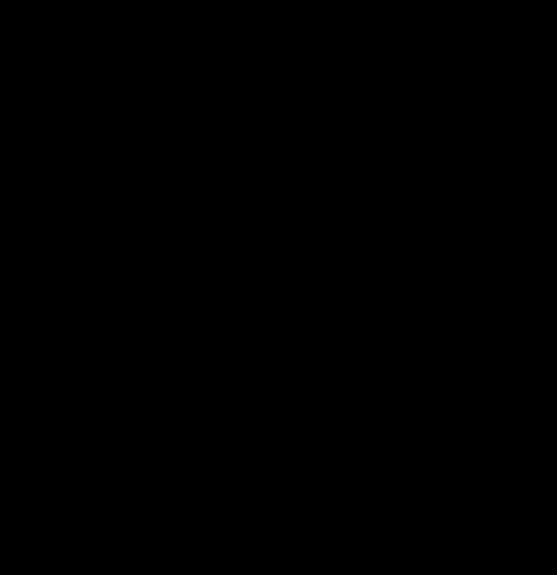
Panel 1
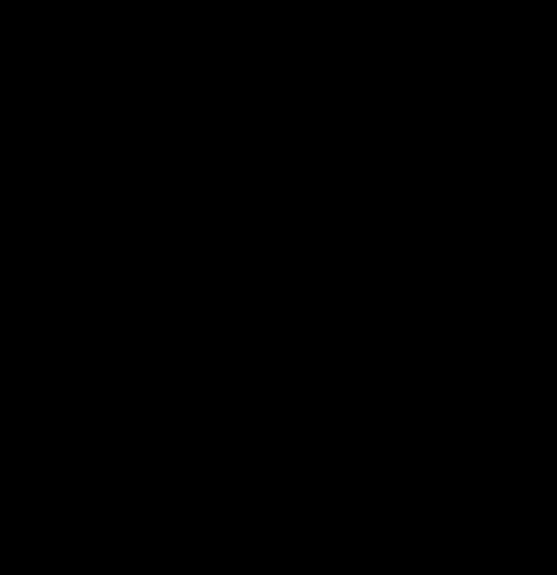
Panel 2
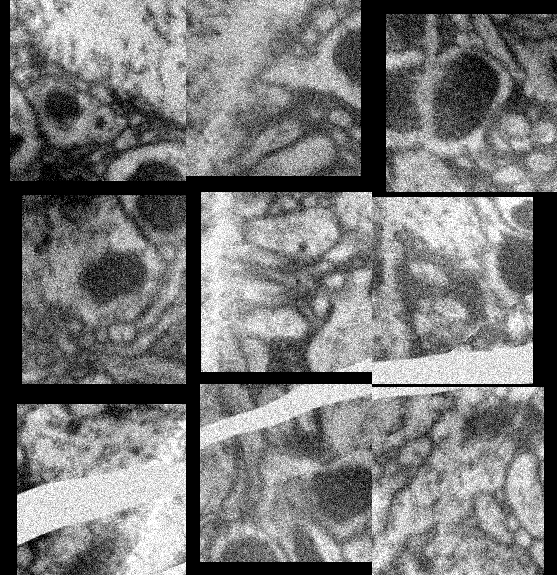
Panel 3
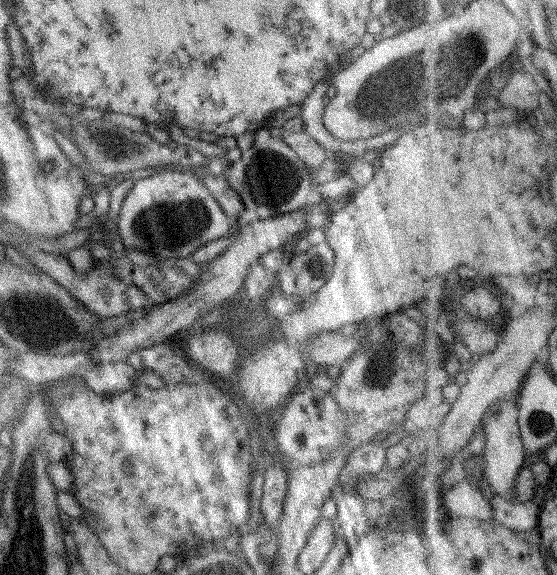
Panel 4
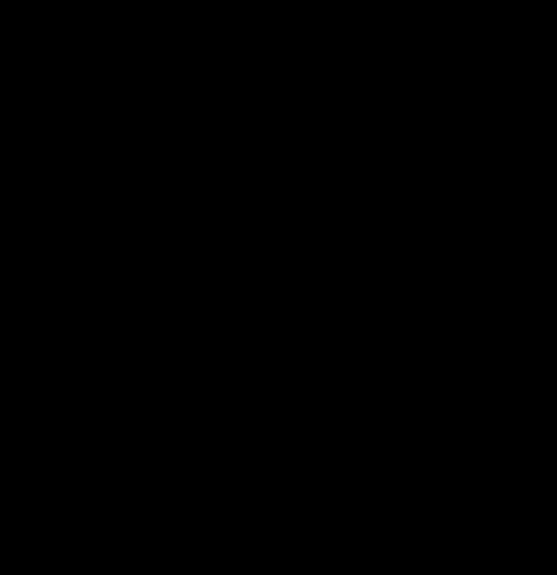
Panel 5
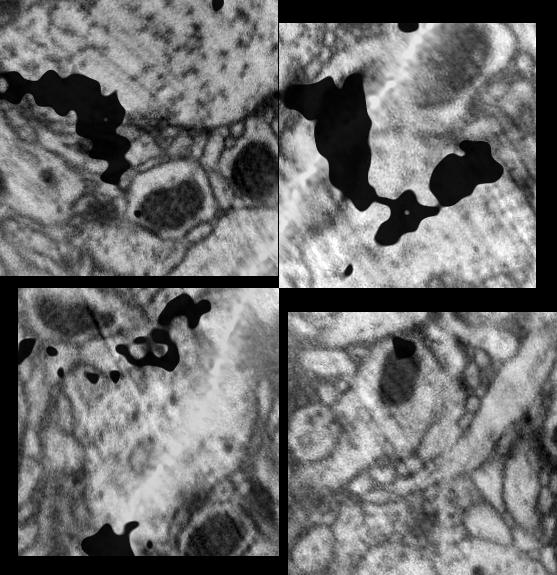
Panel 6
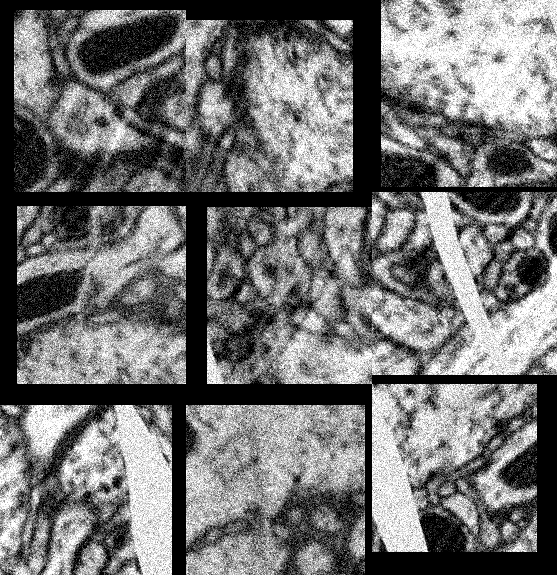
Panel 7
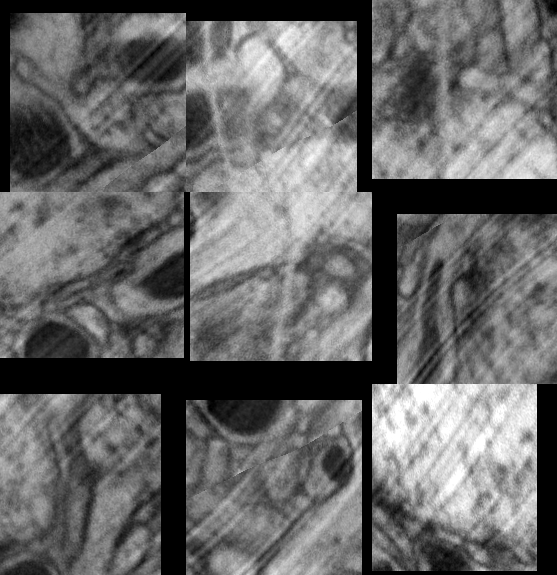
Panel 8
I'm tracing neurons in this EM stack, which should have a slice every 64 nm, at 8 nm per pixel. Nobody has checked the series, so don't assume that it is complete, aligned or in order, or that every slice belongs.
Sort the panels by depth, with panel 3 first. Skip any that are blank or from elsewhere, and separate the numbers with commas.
3, 6, 4, 8, 7

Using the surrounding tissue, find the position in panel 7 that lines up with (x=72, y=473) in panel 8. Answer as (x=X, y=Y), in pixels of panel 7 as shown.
(x=43, y=495)

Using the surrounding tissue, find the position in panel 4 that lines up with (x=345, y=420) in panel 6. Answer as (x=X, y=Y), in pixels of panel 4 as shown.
(x=336, y=404)

